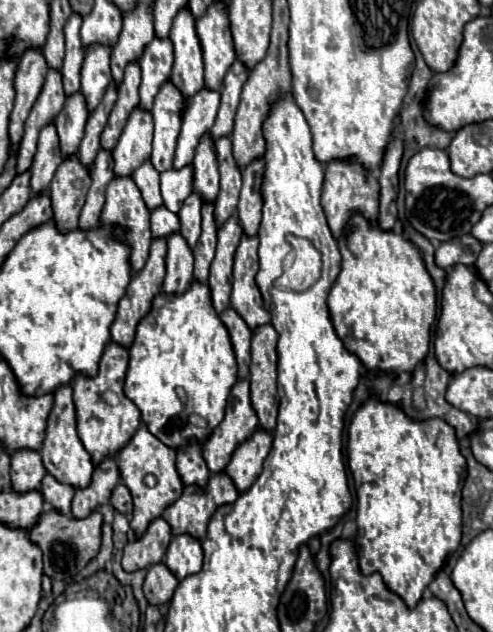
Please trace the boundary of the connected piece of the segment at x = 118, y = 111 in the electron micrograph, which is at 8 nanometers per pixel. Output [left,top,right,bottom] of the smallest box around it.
[102,61,142,151]

